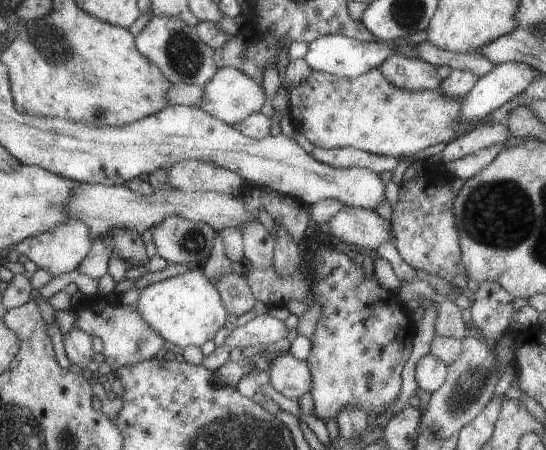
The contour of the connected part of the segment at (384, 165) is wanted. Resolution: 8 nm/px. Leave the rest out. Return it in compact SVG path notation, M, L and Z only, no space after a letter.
M314 147L310 157L336 168L360 167L373 170L374 173L392 172L399 165L398 158L380 156L354 147L323 149Z

